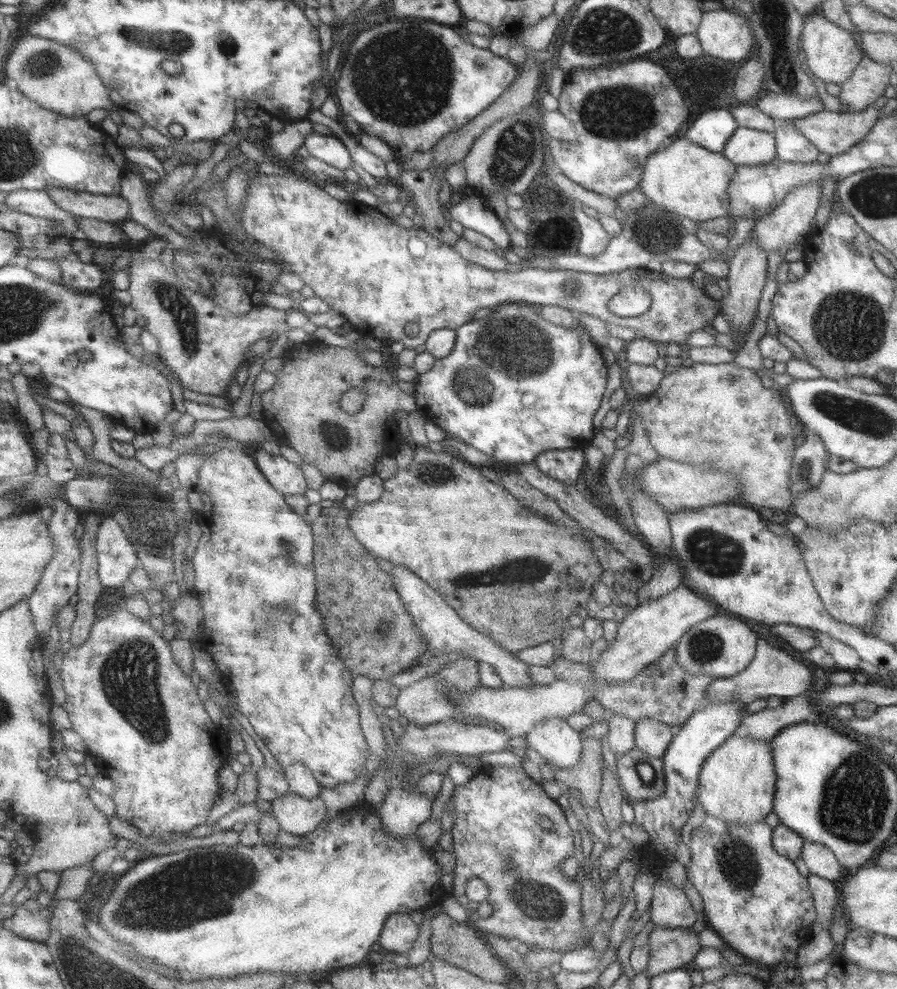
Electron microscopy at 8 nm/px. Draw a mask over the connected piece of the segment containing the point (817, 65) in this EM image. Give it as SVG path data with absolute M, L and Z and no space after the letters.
M819 10L806 15L801 42L802 51L808 60L808 70L826 84L834 82L842 85L852 76L864 57L858 35L854 36L841 26L830 22Z

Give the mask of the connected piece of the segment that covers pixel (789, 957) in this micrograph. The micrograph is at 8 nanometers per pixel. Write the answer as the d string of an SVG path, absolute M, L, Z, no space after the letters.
M713 816L704 817L704 824L692 833L691 843L689 844L689 852L691 853L691 865L686 869L689 882L696 888L696 892L700 893L703 899L703 911L705 912L706 923L718 932L724 943L728 947L734 949L742 957L750 962L756 963L758 966L767 964L778 964L779 962L794 962L798 956L798 950L802 946L802 942L807 939L811 932L811 926L816 922L816 910L812 892L810 892L808 878L798 872L796 865L792 860L788 860L784 856L780 856L773 847L772 842L773 828L766 821L753 822L752 824L728 824L719 818Z

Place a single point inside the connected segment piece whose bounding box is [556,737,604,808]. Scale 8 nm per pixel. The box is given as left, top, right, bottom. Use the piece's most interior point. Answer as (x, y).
(587, 777)

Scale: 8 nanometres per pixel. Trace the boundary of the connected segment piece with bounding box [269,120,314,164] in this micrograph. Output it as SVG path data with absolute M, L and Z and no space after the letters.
M303 120L287 123L284 131L270 136L269 154L276 154L284 164L289 164L292 157L297 154L298 148L305 145L305 137L312 132L312 124Z

